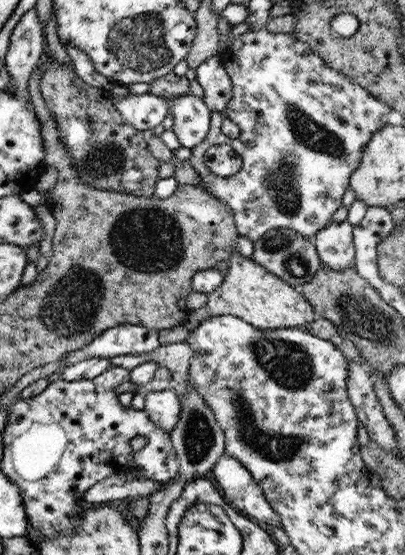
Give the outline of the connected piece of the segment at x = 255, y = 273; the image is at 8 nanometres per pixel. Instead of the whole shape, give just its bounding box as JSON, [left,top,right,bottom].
[158,250,318,345]

